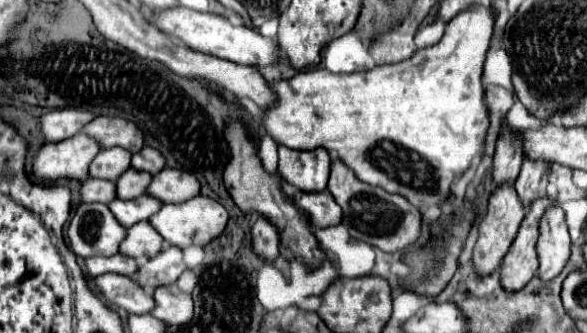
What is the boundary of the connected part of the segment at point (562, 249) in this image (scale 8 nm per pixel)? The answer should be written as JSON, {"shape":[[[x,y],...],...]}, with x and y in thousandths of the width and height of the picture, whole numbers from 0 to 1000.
{"shape":[[[952,610],[939,616],[932,640],[925,640],[918,670],[918,724],[915,724],[915,772],[918,772],[918,832],[922,844],[935,844],[956,820],[969,778],[969,700],[963,670],[963,640]]]}

